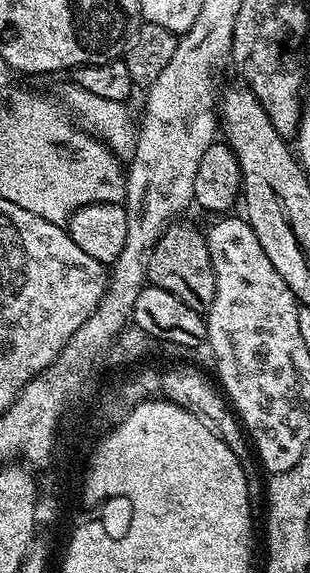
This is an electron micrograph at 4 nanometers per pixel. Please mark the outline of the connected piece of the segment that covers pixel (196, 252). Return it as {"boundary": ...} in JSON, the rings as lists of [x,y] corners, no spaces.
{"boundary":[[[175,222],[167,226],[151,249],[147,257],[146,282],[149,286],[159,287],[184,301],[188,309],[199,313],[209,312],[214,303],[216,281],[212,269],[210,254],[206,245],[206,236],[194,227],[185,227]]]}

